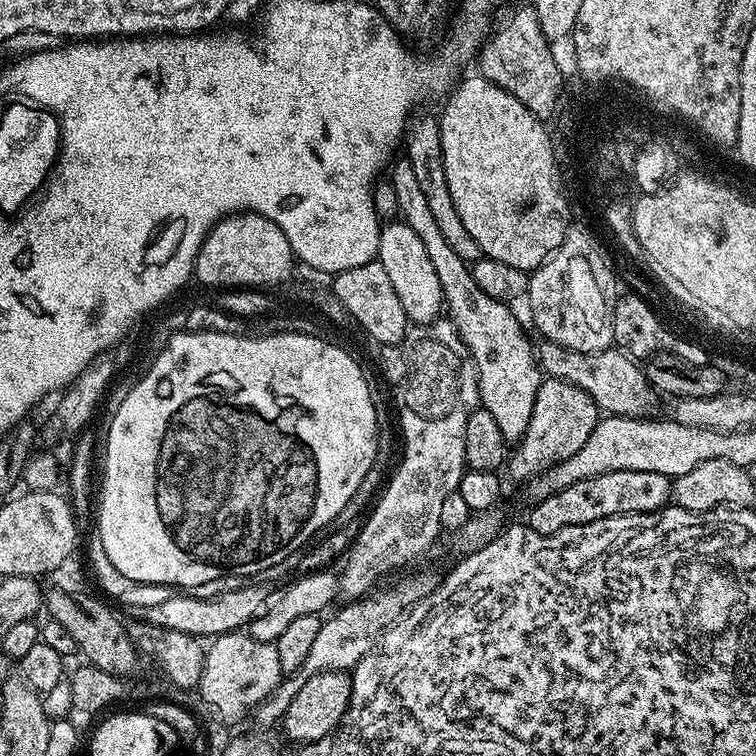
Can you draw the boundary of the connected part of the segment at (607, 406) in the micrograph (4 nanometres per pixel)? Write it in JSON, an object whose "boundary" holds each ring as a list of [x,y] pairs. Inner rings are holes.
{"boundary":[[[544,340],[538,348],[538,363],[551,379],[565,380],[590,394],[601,413],[613,416],[647,417],[652,408],[654,389],[644,376],[643,367],[625,351],[613,346],[600,352],[575,352]]]}

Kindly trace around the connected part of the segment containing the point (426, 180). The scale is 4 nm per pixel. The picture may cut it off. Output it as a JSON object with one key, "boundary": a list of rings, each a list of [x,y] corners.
{"boundary":[[[417,115],[406,129],[406,158],[418,177],[418,186],[422,186],[422,194],[426,194],[426,202],[434,214],[434,222],[438,222],[438,230],[446,242],[450,242],[450,250],[458,254],[465,262],[475,262],[481,259],[482,253],[478,242],[470,238],[466,226],[462,226],[462,218],[458,218],[458,210],[454,210],[454,200],[450,198],[450,188],[446,186],[446,170],[444,169],[444,155],[442,154],[442,138],[440,126],[435,119]]]}

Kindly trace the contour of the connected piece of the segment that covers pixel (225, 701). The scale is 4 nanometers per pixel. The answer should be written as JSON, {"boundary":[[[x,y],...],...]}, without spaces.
{"boundary":[[[237,630],[215,637],[207,645],[198,693],[226,723],[232,724],[275,692],[284,675],[275,643],[258,642],[247,631]]]}

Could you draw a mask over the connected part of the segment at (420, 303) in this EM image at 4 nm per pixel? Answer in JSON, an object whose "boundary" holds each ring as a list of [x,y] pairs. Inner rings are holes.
{"boundary":[[[385,223],[380,230],[376,254],[382,270],[386,270],[394,291],[398,293],[398,302],[402,302],[402,310],[406,310],[409,321],[419,326],[441,319],[442,309],[445,307],[442,282],[438,282],[434,262],[430,262],[426,246],[422,246],[418,234],[414,234],[414,230],[410,230],[410,226],[406,223]]]}

